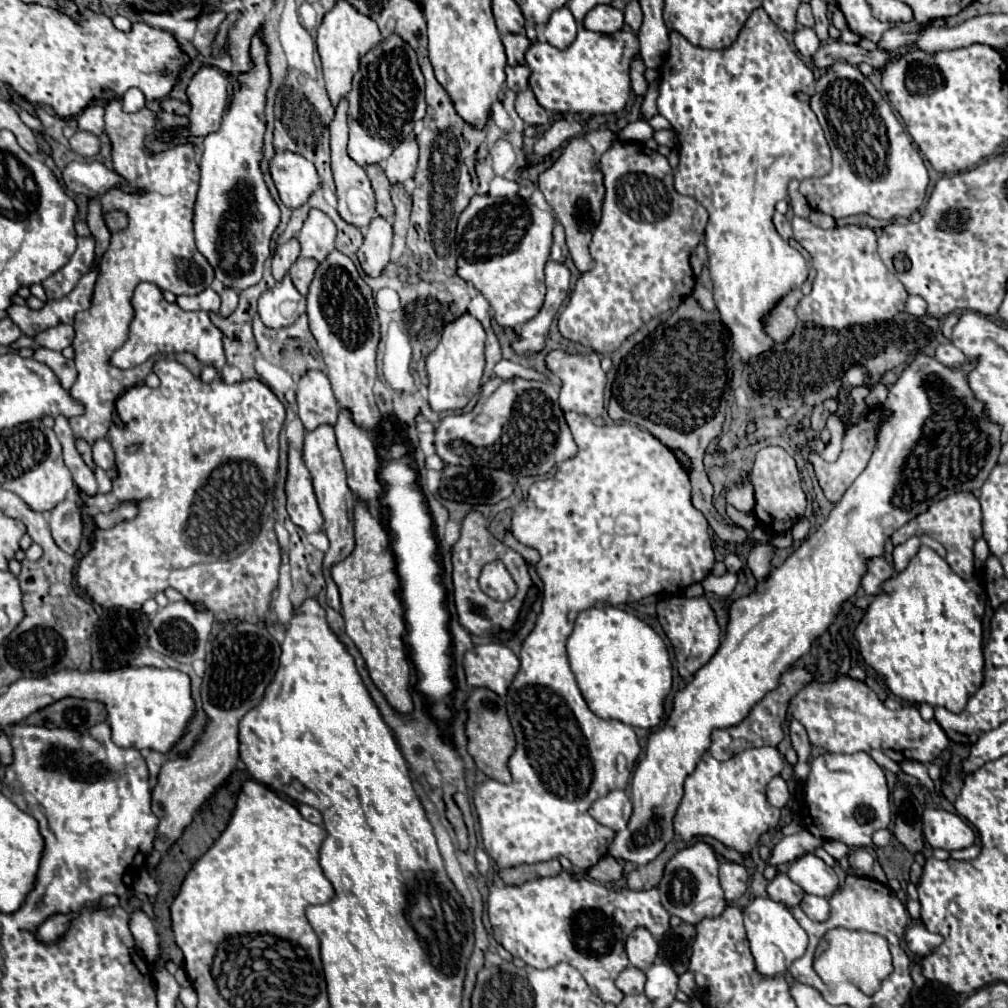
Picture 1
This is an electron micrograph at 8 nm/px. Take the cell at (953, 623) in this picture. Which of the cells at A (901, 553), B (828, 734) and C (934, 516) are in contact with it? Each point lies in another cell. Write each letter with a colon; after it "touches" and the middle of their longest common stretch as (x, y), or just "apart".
A: touches (918, 550)
B: touches (910, 704)
C: touches (956, 573)

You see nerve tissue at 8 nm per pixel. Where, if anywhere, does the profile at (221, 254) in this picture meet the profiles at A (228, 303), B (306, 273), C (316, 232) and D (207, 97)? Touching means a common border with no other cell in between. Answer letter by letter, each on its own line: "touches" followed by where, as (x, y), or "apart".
A: touches (232, 288)
B: apart
C: apart
D: touches (224, 109)

